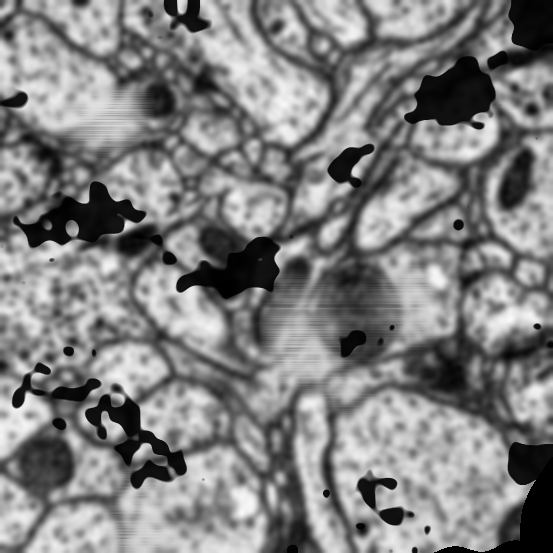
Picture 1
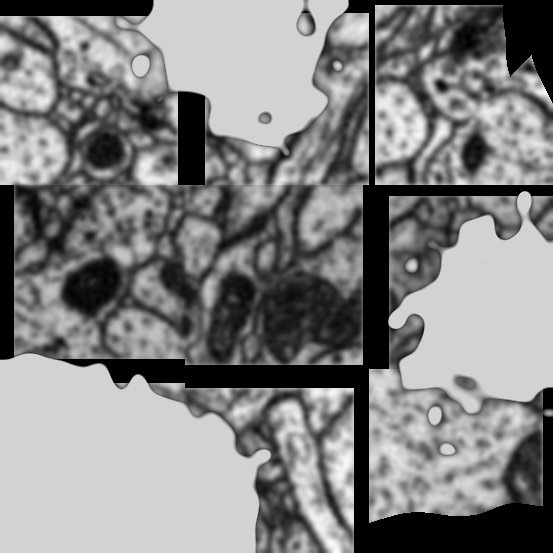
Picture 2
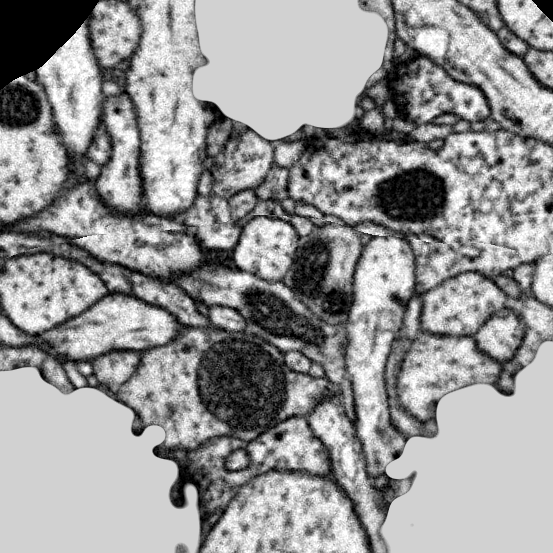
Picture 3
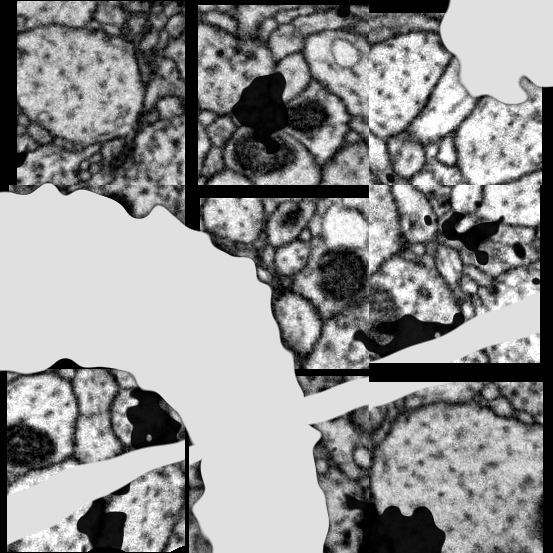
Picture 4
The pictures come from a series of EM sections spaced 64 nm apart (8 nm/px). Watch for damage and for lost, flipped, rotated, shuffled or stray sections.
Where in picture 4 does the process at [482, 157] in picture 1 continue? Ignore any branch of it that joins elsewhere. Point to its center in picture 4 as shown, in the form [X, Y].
[398, 77]

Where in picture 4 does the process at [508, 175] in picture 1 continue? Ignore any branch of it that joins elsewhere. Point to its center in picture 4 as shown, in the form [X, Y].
[522, 126]

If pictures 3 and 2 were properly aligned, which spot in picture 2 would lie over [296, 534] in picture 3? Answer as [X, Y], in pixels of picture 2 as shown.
[391, 428]

